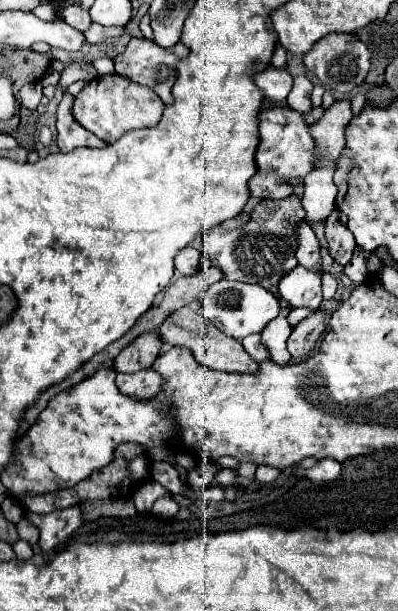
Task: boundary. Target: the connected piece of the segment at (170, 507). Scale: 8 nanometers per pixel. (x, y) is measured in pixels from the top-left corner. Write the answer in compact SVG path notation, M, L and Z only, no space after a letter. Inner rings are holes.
M171 496L159 498L159 500L153 504L153 508L151 508L151 512L153 512L155 516L161 516L161 518L171 518L171 516L177 514L177 510L179 510L179 504L177 504L175 498L171 498Z

